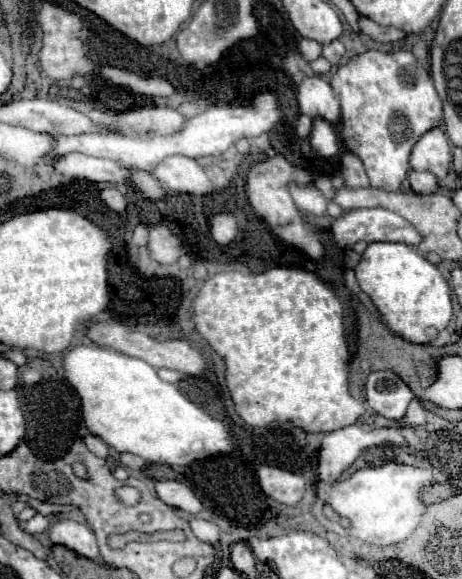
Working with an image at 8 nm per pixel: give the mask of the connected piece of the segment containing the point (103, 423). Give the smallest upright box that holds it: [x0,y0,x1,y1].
[63,345,233,465]

